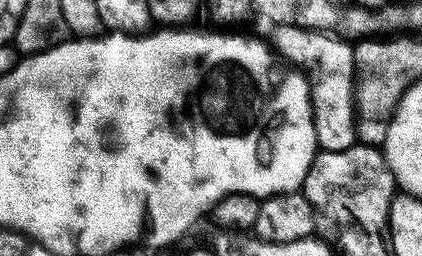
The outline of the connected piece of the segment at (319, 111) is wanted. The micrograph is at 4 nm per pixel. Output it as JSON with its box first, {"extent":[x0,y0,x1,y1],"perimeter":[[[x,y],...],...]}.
{"extent":[274,25,357,152],"perimeter":[[[278,25],[274,29],[276,53],[288,65],[305,74],[311,91],[311,117],[315,127],[315,143],[324,152],[349,150],[357,143],[355,134],[355,49],[346,40],[325,32],[311,32],[307,28]]]}

